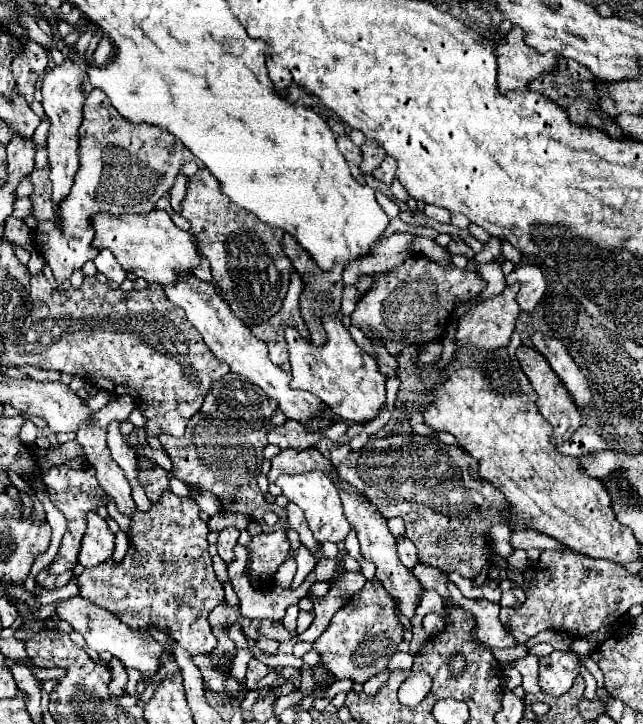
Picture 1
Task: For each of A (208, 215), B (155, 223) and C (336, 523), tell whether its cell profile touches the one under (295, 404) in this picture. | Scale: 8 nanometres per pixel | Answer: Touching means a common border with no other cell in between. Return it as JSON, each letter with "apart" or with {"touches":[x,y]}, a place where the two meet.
{"A":{"touches":[234,312]},"B":{"touches":[178,280]},"C":"apart"}

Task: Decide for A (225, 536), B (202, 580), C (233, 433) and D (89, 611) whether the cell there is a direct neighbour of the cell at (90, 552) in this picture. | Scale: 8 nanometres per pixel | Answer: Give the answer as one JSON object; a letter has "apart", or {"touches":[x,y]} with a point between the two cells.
{"A":"apart","B":{"touches":[98,564]},"C":"apart","D":"apart"}

